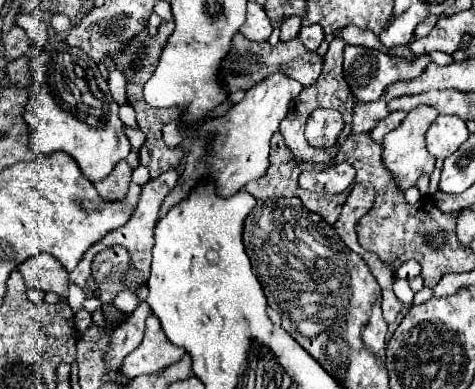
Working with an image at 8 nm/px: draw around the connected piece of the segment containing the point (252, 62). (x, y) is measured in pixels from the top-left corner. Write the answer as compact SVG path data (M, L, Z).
M237 33L235 39L233 39L233 45L231 45L231 51L221 61L221 67L219 67L221 75L219 75L219 79L221 79L221 83L225 85L225 89L229 93L233 93L237 89L247 91L253 85L257 85L259 81L263 81L269 75L273 75L273 73L285 73L291 79L295 79L295 81L299 81L301 85L307 87L307 85L313 85L317 81L317 77L321 73L321 67L323 67L323 59L317 53L305 49L299 39L291 39L287 43L279 41L273 47L267 41L255 43L255 41L249 41L249 39L245 39L245 37L241 37Z

